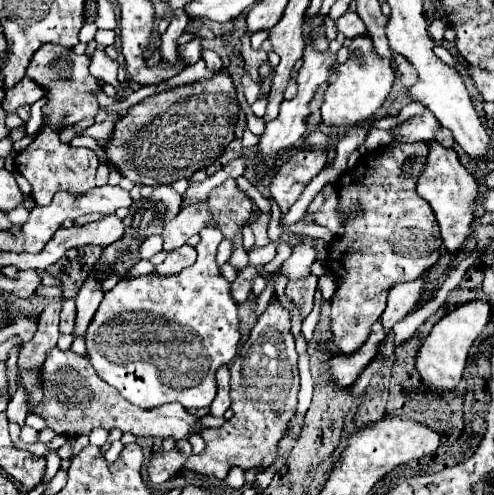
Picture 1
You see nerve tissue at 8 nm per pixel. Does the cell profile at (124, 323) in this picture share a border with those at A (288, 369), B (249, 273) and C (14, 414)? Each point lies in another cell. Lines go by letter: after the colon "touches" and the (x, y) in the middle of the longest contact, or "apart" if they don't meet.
A: touches (235, 355)
B: touches (233, 295)
C: apart

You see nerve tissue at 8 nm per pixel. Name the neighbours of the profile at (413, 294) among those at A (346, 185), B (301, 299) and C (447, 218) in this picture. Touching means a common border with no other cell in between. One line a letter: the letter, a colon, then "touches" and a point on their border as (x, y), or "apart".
A: touches (394, 286)
B: apart
C: apart

